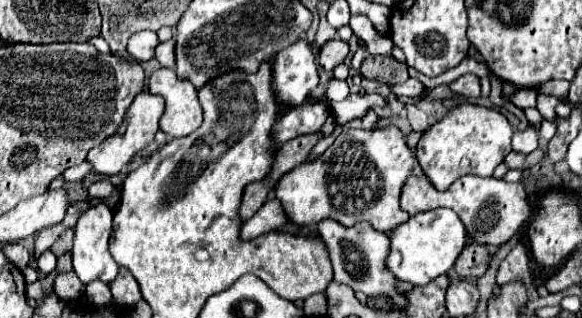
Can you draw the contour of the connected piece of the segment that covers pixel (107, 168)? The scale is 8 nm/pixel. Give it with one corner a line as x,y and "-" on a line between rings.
147,90
139,92
135,96
133,104
129,106
129,110
125,114
125,120
119,126
119,130
113,136
109,136
109,140
103,140
97,148
89,150
87,162
93,166
93,172
97,172
97,174
119,174
121,168
131,160
131,156
135,152
143,150
153,140
153,136
157,134
159,118
161,118
161,112
165,108
163,104
165,104
165,100
157,94
149,94

